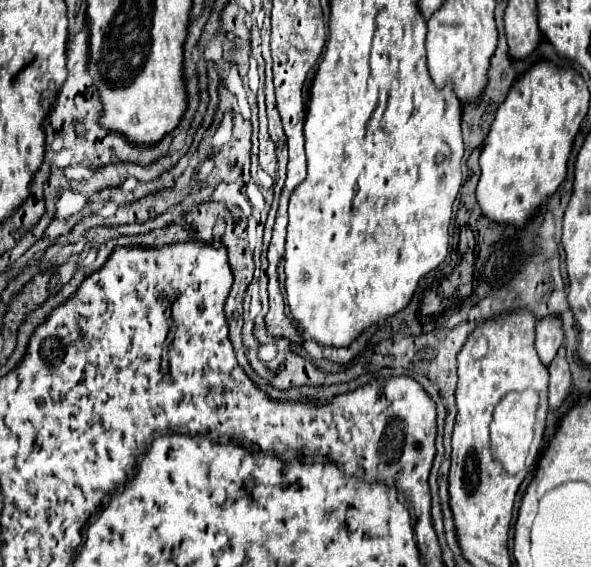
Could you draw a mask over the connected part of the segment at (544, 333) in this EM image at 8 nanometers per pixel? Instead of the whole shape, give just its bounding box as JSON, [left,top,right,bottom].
[535,316,563,366]

